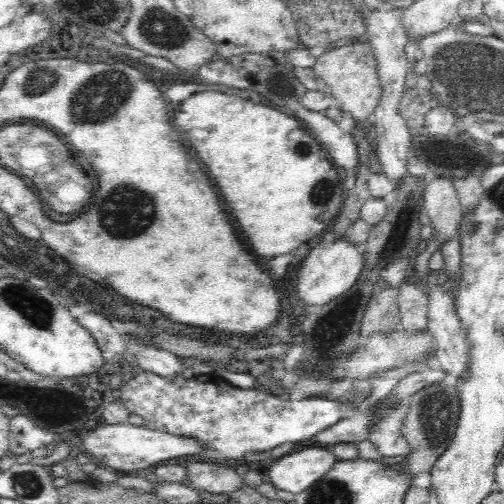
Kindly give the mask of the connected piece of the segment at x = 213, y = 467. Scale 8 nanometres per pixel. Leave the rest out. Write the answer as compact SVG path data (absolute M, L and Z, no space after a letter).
M194 462L187 464L186 470L190 485L210 494L230 494L244 485L242 477L234 469L215 462Z

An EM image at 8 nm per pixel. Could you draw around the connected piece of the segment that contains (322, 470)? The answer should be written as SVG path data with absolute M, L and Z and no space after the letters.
M324 448L296 450L275 459L265 469L265 479L272 482L276 490L286 490L297 495L324 476L337 460L334 452Z

